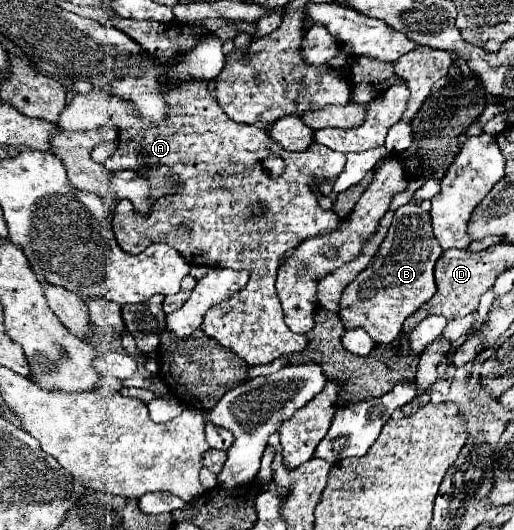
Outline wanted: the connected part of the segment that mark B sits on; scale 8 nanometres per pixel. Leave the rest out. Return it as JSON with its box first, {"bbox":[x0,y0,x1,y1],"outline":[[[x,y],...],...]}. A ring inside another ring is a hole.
{"bbox":[338,204,442,344],"outline":[[[418,204],[398,208],[374,262],[344,288],[338,312],[342,324],[346,328],[364,328],[378,344],[396,340],[404,320],[434,296],[434,264],[440,254],[442,248],[432,234],[430,214]]]}

